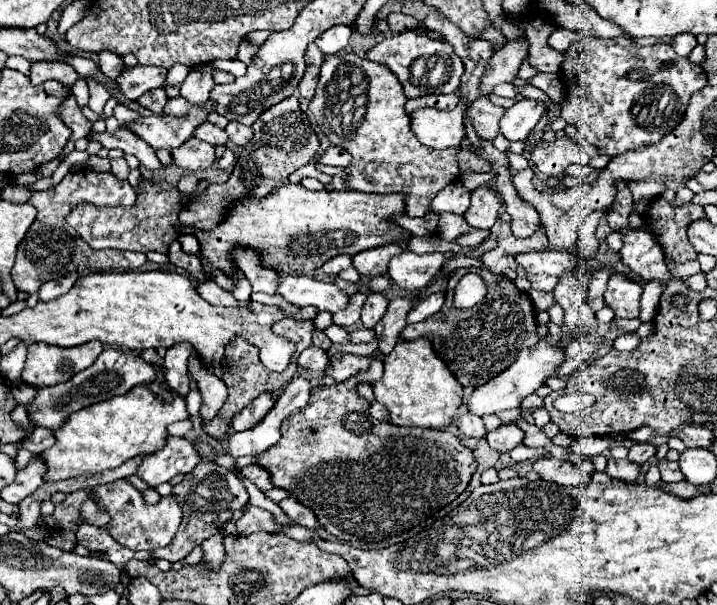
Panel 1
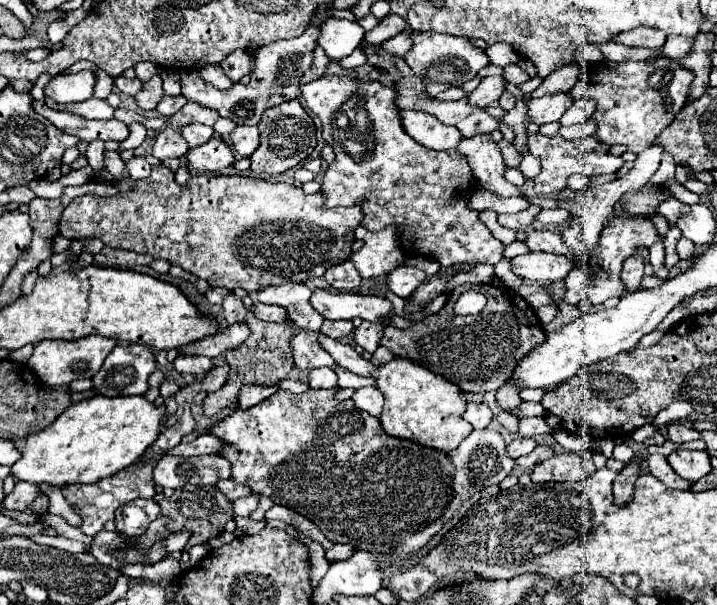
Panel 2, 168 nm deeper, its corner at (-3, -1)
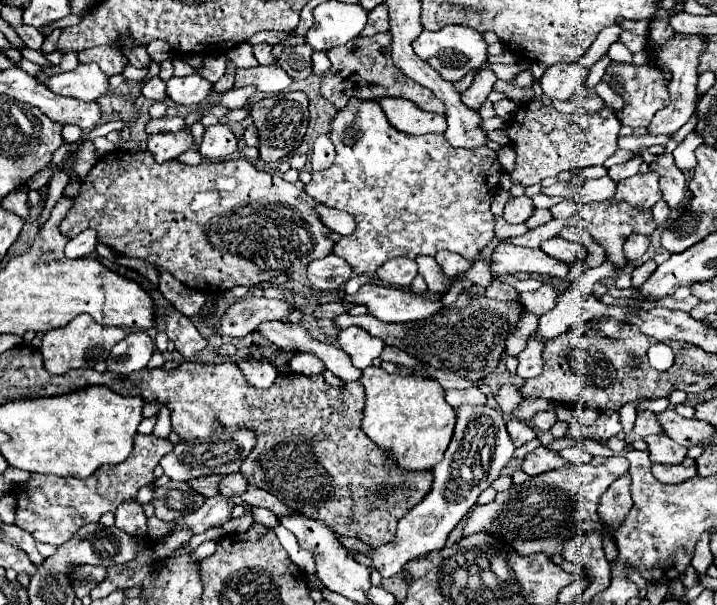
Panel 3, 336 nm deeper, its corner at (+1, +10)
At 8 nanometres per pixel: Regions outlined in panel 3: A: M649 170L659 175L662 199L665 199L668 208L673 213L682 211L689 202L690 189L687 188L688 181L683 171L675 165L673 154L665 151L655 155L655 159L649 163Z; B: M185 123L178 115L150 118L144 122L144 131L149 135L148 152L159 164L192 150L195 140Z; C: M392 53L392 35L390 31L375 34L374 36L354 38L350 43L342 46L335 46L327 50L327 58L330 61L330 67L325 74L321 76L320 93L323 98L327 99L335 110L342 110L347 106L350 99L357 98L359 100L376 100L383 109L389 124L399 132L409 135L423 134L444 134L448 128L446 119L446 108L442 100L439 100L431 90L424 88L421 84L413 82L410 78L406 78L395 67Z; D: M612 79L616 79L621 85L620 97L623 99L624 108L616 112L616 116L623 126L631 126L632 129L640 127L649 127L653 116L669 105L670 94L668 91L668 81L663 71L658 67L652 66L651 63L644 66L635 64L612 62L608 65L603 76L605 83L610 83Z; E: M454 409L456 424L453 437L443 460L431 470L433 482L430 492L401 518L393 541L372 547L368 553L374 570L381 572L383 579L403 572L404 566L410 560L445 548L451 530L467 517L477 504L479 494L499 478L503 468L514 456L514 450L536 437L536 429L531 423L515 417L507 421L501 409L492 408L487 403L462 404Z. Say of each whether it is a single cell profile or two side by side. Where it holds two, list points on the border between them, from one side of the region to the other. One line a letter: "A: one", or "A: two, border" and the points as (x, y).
A: one
B: two, border (187, 129), (184, 128), (174, 132), (152, 133), (149, 135)
C: two, border (375, 99), (384, 96), (403, 97), (412, 101), (420, 109), (443, 113)
D: one
E: two, border (506, 420), (506, 432), (516, 447)

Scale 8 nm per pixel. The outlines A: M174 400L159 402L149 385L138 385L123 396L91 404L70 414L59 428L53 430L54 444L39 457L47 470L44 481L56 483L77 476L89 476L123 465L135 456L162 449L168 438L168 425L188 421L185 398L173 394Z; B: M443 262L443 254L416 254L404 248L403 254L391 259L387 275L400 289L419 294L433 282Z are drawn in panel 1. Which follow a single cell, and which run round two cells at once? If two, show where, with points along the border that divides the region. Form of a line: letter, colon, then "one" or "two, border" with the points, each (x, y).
A: one
B: one

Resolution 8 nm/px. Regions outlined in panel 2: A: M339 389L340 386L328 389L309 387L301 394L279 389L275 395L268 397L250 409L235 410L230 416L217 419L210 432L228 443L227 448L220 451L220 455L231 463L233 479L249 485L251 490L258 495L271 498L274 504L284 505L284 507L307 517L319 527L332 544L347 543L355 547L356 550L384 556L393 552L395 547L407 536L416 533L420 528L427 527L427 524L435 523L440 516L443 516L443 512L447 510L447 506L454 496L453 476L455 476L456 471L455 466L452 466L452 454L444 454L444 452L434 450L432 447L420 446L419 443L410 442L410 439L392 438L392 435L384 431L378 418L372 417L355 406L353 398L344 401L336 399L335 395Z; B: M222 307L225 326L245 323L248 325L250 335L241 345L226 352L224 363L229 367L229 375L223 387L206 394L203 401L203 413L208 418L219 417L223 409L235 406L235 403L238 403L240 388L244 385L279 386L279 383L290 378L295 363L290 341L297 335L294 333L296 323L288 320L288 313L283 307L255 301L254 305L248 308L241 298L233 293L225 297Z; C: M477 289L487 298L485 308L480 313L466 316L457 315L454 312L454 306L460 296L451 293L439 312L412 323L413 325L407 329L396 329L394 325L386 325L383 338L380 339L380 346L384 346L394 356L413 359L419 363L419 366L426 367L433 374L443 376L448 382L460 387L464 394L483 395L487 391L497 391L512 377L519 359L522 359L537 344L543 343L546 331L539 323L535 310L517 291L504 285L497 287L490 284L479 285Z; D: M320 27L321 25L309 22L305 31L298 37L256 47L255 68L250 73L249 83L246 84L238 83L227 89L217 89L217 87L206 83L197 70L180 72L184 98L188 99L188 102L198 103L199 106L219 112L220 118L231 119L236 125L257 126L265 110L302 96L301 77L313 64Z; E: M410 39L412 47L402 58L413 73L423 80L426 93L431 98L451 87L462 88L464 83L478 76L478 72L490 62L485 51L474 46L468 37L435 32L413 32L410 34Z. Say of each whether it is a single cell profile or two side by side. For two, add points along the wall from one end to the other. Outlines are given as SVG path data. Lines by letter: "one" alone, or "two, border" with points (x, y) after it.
A: one
B: two, border (248, 310), (263, 320), (287, 320)
C: one
D: one
E: one

